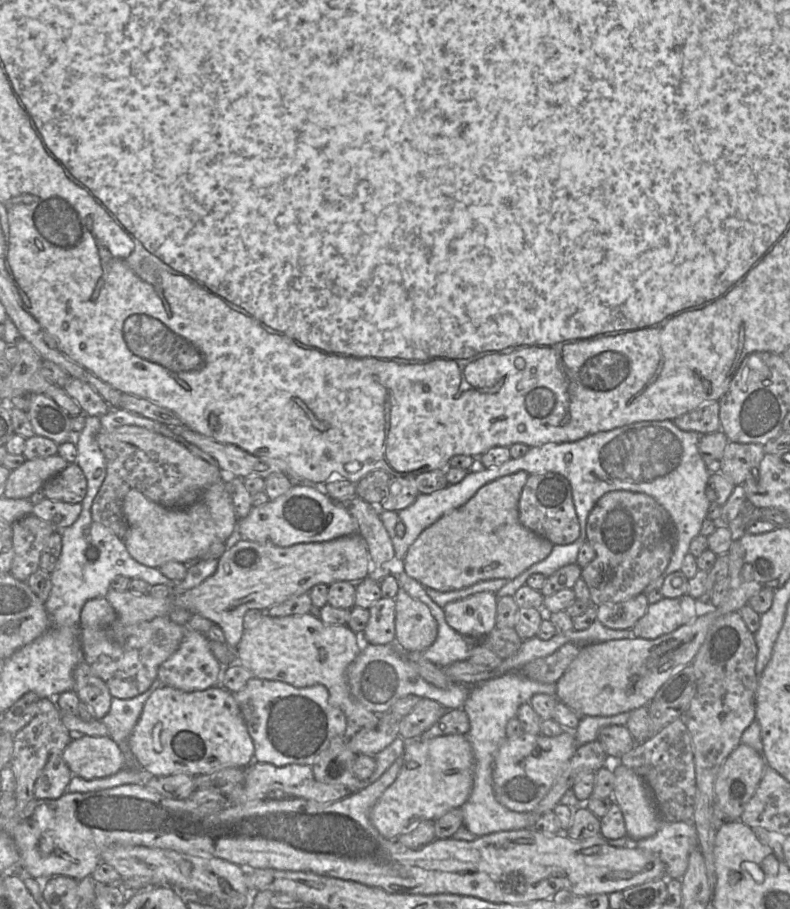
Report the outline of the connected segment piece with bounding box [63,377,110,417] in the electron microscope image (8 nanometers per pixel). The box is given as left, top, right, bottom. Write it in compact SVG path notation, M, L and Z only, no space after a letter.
M70 377L63 389L75 400L86 415L101 417L110 410L110 405L89 384Z

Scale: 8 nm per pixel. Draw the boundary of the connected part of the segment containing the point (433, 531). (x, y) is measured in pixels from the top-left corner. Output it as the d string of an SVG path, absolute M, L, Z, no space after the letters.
M519 471L481 487L464 505L446 513L426 528L409 547L398 564L399 568L425 588L448 592L487 580L513 580L532 565L546 559L554 545L524 527L519 521L518 503L528 476L527 472Z

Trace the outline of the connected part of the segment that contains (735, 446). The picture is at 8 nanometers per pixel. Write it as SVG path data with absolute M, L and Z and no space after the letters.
M729 441L724 451L720 472L734 485L743 485L759 466L769 447L756 443Z

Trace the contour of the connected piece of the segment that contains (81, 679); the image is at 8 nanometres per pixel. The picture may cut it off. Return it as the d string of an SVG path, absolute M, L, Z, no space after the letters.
M82 660L75 668L74 689L80 701L89 705L95 719L100 720L110 709L112 695L107 684Z

